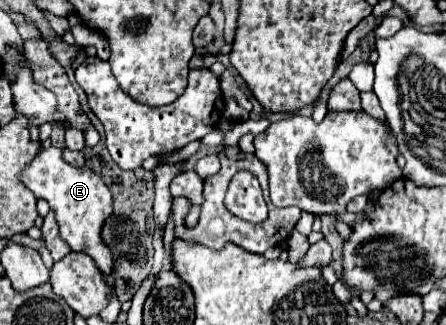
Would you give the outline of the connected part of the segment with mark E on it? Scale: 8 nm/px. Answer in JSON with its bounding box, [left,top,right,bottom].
[21,146,113,286]

